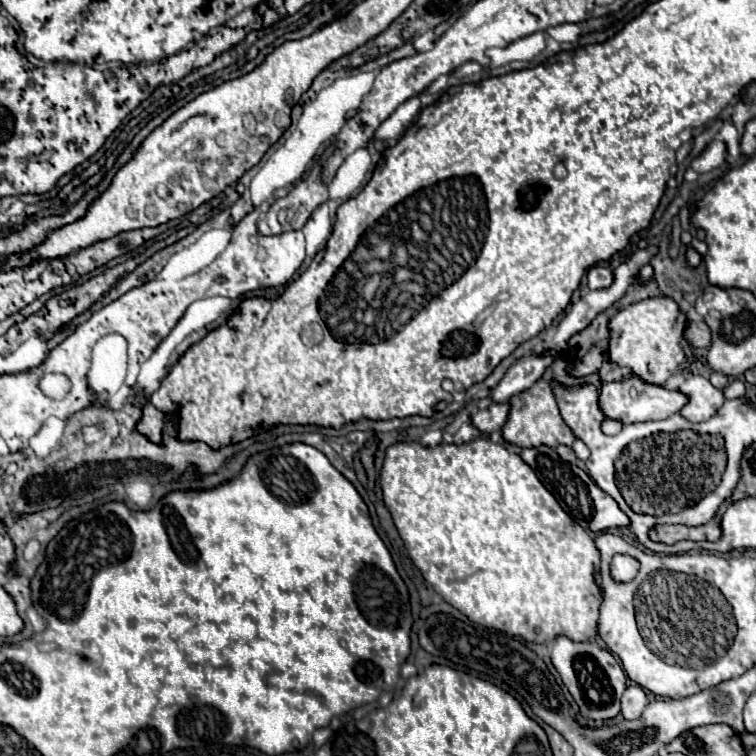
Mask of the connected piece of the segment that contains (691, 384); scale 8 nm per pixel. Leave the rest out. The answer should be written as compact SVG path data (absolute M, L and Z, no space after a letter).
M702 376L686 378L684 384L678 386L678 392L688 396L686 406L680 410L680 416L686 418L688 422L704 422L724 404L722 390L714 388Z

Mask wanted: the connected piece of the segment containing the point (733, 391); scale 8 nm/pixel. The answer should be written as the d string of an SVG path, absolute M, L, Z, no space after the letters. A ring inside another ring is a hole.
M734 380L730 385L724 389L724 396L726 399L735 399L745 394L745 385L740 380Z

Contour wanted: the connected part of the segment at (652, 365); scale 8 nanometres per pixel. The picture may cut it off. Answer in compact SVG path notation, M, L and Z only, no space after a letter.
M648 298L622 308L608 320L610 340L606 358L618 366L630 368L634 376L648 384L664 384L674 372L682 372L694 360L692 350L682 338L686 316L672 298Z

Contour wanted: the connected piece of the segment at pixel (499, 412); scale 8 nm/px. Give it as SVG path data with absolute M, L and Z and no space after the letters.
M490 404L484 410L478 410L472 416L472 426L476 426L482 434L492 434L504 426L508 418L508 404Z

